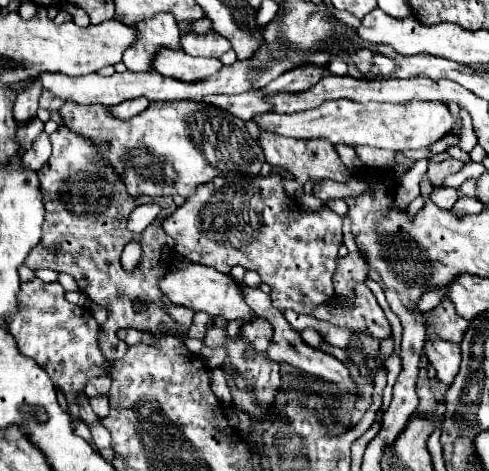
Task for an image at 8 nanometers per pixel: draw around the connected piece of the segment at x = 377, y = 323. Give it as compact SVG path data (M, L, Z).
M367 284L355 286L355 302L351 304L351 310L343 310L343 314L331 314L327 310L327 302L323 306L317 306L311 314L311 318L325 320L339 328L349 328L355 332L367 332L377 340L391 338L391 326L377 304L373 292L367 288Z

